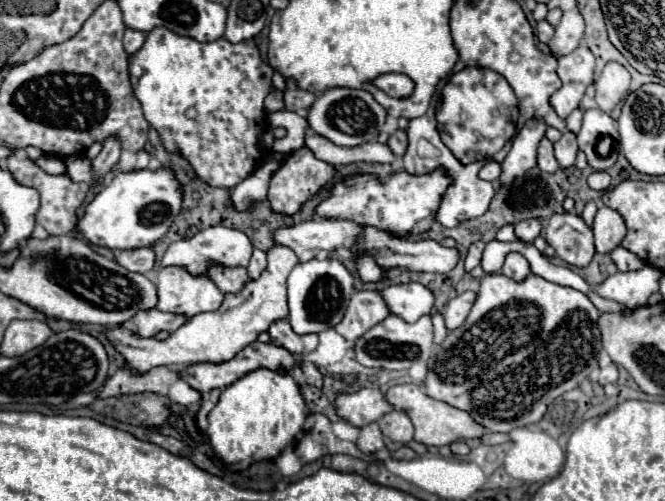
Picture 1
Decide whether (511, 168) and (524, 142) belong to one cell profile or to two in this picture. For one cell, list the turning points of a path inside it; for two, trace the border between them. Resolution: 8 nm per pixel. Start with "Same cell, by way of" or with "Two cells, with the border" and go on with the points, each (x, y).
Same cell, by way of (516, 156)

